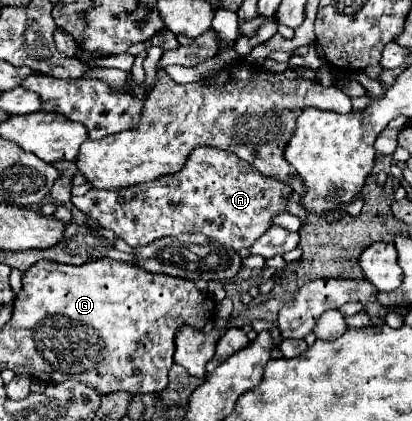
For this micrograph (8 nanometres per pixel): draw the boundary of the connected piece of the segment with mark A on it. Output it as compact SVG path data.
M196 147L190 153L190 159L186 159L182 171L176 171L174 175L162 175L150 183L138 183L122 189L90 189L86 195L72 197L70 201L78 211L96 221L100 227L114 231L130 247L146 245L166 235L202 233L210 241L222 243L226 249L242 251L250 249L252 243L270 227L272 217L284 211L288 193L290 187L276 179L258 175L258 171L254 171L250 163L242 163L238 155L230 155L230 151L218 151L218 147Z

